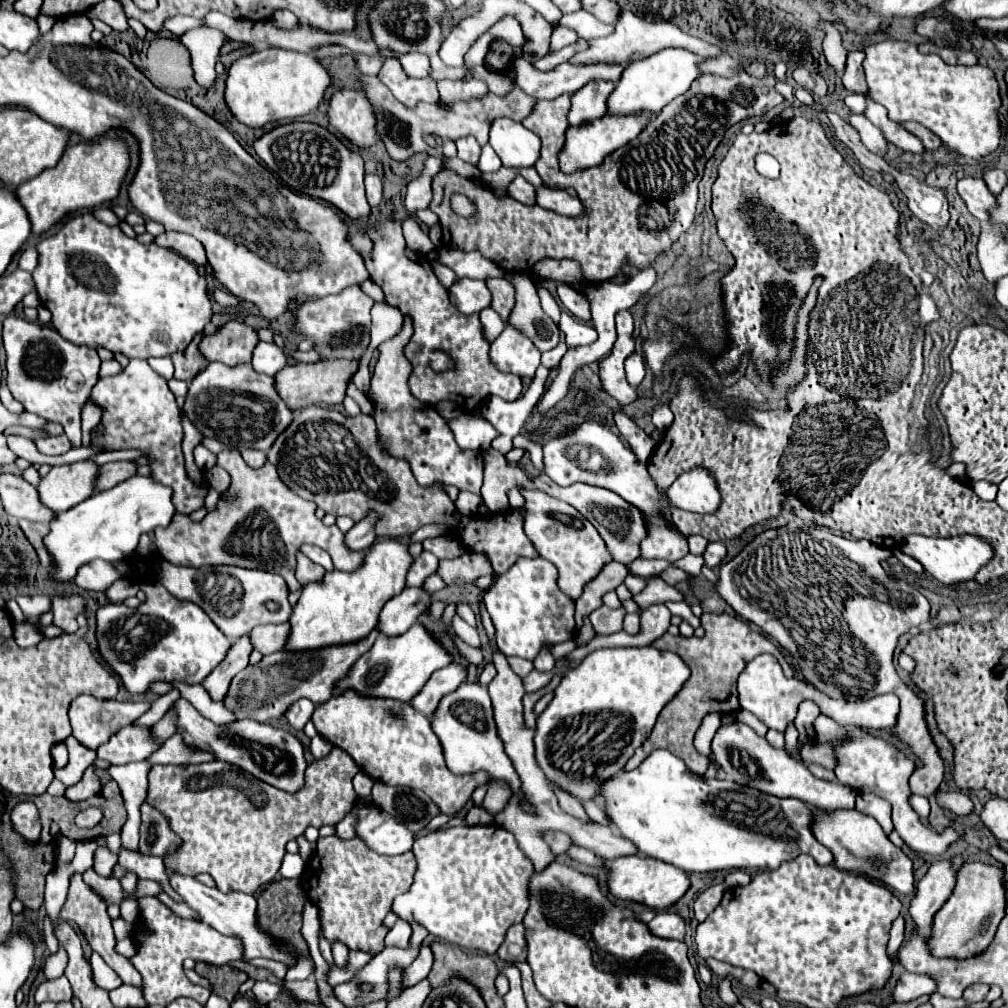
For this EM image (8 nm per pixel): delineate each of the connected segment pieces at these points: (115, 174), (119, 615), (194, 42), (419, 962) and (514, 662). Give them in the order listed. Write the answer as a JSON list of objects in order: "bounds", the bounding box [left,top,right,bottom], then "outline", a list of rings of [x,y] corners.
[{"bounds":[17,137,131,235],"outline":[[[101,137],[99,141],[79,141],[75,145],[69,145],[61,157],[61,161],[39,173],[37,177],[21,183],[17,187],[17,197],[25,211],[29,213],[33,233],[41,235],[47,229],[51,229],[55,223],[59,223],[67,213],[79,211],[79,209],[93,209],[101,207],[109,201],[113,201],[119,195],[121,183],[127,175],[127,169],[131,165],[129,147],[123,139],[115,137]]]},{"bounds":[97,579,231,693],"outline":[[[155,579],[143,581],[141,591],[145,591],[147,599],[137,609],[131,609],[123,603],[109,603],[105,607],[99,607],[99,611],[97,611],[99,653],[109,663],[109,667],[121,677],[123,685],[131,693],[147,691],[149,683],[153,683],[153,681],[201,683],[215,669],[215,665],[219,661],[223,661],[231,643],[215,627],[215,623],[207,617],[207,613],[199,605],[177,599],[175,595],[167,593],[167,589],[163,589],[163,585],[159,585],[159,581],[155,581]]]},{"bounds":[175,27,229,87],"outline":[[[197,27],[175,39],[179,39],[179,43],[185,45],[185,49],[191,55],[191,67],[195,73],[195,81],[201,87],[213,87],[217,79],[215,63],[221,53],[223,41],[229,41],[229,37],[217,29]]]},{"bounds":[403,943,433,987],"outline":[[[425,943],[419,951],[419,957],[405,969],[403,985],[409,987],[409,985],[415,985],[415,983],[427,979],[427,975],[431,971],[431,965],[433,965],[433,953],[431,953],[431,947]]]},{"bounds":[507,657,533,679],"outline":[[[507,657],[507,663],[521,679],[527,677],[531,673],[531,669],[533,669],[533,663],[527,661],[527,659],[521,659],[521,657]]]}]

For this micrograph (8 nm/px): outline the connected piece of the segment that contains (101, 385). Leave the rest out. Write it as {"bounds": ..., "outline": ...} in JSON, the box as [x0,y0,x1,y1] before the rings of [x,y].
{"bounds":[91,359,207,515],"outline":[[[131,359],[131,363],[125,367],[123,373],[115,377],[103,377],[93,387],[91,399],[103,407],[103,419],[101,425],[105,427],[105,437],[95,439],[93,443],[103,445],[107,449],[127,449],[137,447],[149,453],[153,477],[161,481],[163,485],[171,487],[175,491],[173,501],[179,513],[189,515],[203,507],[207,489],[197,487],[185,471],[183,453],[181,453],[181,439],[183,439],[183,427],[181,427],[181,411],[175,403],[175,397],[171,389],[167,387],[167,381],[157,375],[145,359]]]}

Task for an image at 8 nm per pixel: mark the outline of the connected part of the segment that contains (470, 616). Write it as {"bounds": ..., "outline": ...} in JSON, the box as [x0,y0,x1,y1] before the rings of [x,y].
{"bounds":[456,603,477,628],"outline":[[[460,603],[457,605],[456,613],[466,621],[470,626],[476,628],[477,620],[476,615],[472,611],[471,607],[468,604]]]}

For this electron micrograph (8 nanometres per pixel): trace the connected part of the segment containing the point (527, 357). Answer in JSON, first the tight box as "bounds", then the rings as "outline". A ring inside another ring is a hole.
{"bounds":[491,325,541,379],"outline":[[[507,325],[491,345],[491,361],[497,365],[497,369],[505,373],[515,373],[523,379],[535,375],[539,359],[541,351],[527,335],[523,335],[513,325]]]}

